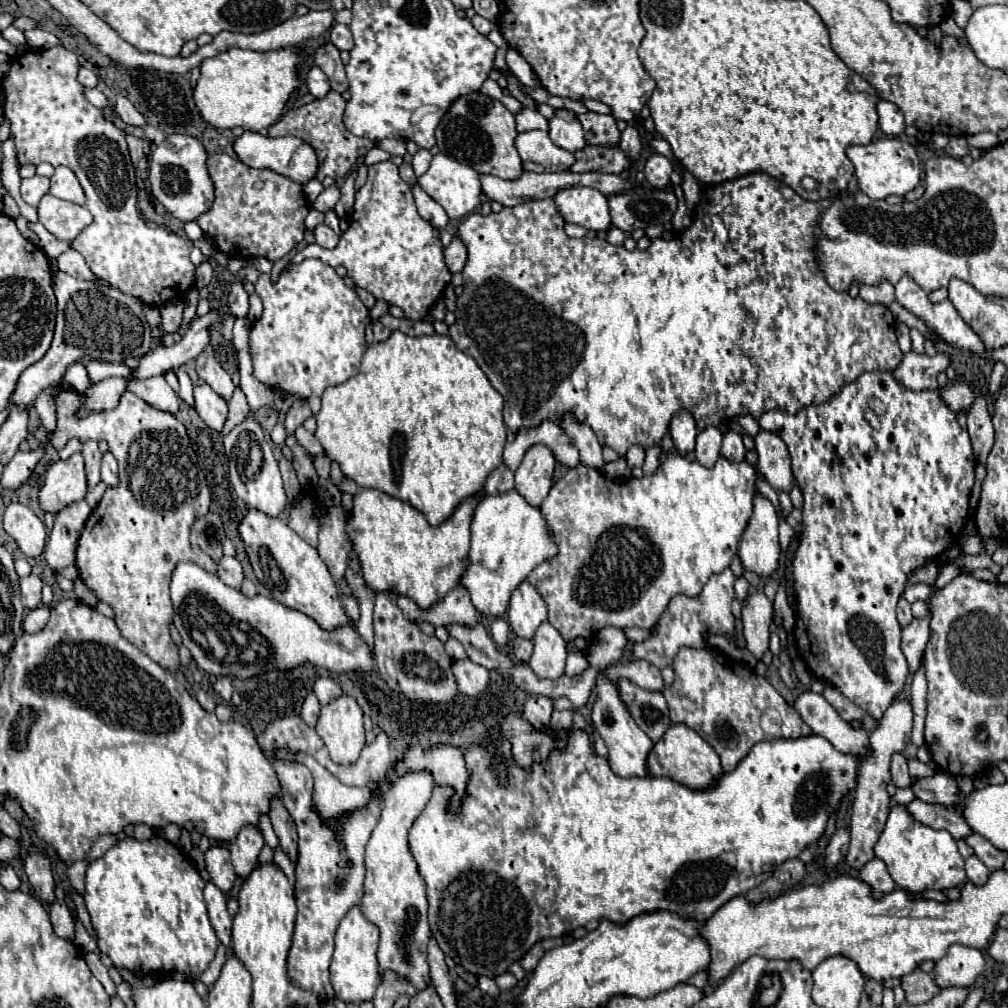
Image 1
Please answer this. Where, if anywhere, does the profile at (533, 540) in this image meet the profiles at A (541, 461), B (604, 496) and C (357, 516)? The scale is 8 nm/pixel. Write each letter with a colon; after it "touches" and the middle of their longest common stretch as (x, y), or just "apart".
A: touches (525, 498)
B: touches (554, 541)
C: touches (470, 538)

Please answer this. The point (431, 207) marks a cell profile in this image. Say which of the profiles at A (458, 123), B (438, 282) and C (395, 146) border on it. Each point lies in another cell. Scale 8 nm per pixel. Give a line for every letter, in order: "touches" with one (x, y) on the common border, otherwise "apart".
A: apart
B: touches (419, 213)
C: apart

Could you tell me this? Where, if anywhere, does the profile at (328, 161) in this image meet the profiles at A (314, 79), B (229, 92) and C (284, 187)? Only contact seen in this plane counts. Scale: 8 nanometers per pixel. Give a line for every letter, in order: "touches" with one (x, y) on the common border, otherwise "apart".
A: touches (323, 96)
B: touches (275, 121)
C: apart

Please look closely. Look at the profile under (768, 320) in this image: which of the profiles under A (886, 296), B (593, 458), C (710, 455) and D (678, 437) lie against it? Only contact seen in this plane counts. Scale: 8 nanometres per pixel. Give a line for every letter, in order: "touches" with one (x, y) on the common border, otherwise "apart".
A: touches (872, 302)
B: touches (583, 422)
C: touches (709, 426)
D: touches (687, 412)

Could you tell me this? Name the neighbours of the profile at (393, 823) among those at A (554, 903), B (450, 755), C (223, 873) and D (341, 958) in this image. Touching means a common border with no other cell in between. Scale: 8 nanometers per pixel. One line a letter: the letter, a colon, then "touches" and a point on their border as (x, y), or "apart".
A: touches (417, 862)
B: touches (414, 770)
C: apart
D: touches (378, 936)

